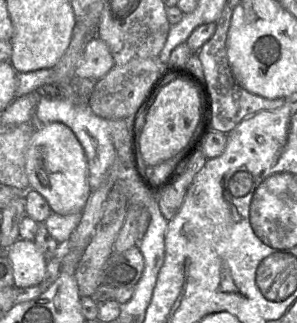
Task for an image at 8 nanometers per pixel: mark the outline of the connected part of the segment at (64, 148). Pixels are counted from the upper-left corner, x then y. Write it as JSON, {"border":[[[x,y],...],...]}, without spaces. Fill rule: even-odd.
{"border":[[[60,122],[37,125],[26,150],[25,171],[29,190],[38,192],[52,212],[60,215],[82,213],[91,192],[88,164],[83,147],[68,126]]]}

